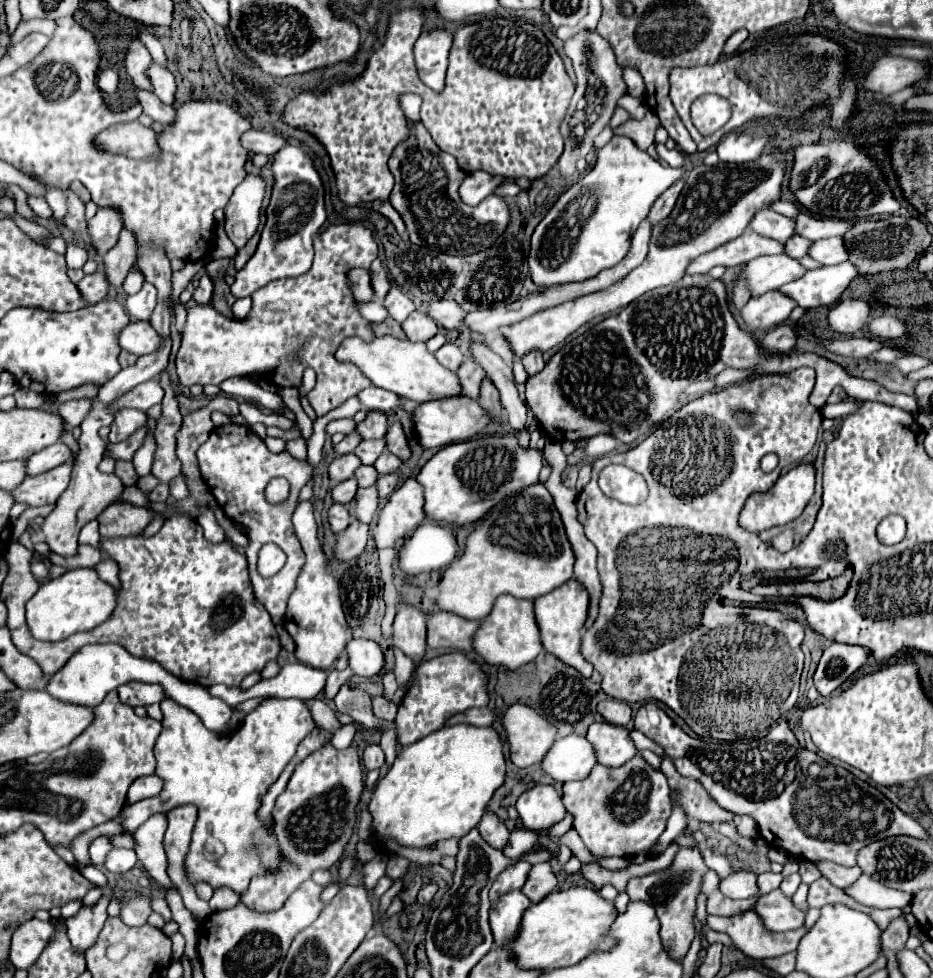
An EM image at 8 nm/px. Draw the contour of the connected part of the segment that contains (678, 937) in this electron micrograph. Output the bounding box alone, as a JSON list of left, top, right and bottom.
[626,848,706,960]

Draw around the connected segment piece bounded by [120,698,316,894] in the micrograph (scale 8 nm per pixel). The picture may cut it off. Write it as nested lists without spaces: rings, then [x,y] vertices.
[[[166,698],[162,704],[162,732],[154,746],[156,754],[156,776],[164,782],[162,792],[140,800],[136,804],[126,804],[120,812],[120,824],[124,834],[132,834],[134,816],[152,816],[156,812],[164,812],[166,808],[176,808],[182,804],[194,804],[198,808],[198,820],[192,832],[192,842],[188,854],[184,858],[184,870],[192,884],[206,882],[214,890],[216,888],[232,888],[236,894],[242,894],[254,876],[264,876],[270,872],[278,872],[282,862],[276,834],[272,834],[274,822],[270,826],[260,824],[258,810],[262,804],[264,792],[268,792],[270,784],[278,780],[280,772],[296,754],[298,744],[314,730],[314,720],[306,708],[306,704],[298,698],[266,698],[260,702],[242,722],[242,726],[228,734],[220,736],[208,728],[204,728],[202,720],[188,708],[178,706],[174,700]]]

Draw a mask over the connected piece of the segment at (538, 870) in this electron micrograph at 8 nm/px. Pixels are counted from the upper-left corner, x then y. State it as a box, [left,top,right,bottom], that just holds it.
[522,862,558,904]

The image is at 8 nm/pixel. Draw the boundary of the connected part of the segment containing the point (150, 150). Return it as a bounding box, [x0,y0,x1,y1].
[96,120,158,158]

